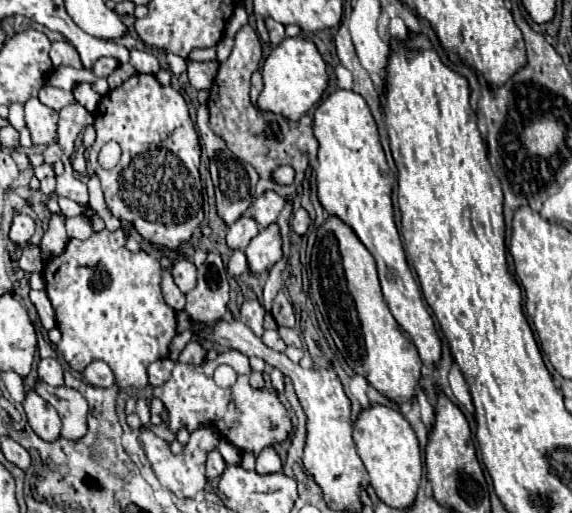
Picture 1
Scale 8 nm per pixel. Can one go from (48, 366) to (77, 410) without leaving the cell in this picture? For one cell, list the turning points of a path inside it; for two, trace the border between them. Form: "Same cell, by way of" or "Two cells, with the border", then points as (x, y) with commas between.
Two cells, with the border (39, 379), (54, 387), (64, 385)

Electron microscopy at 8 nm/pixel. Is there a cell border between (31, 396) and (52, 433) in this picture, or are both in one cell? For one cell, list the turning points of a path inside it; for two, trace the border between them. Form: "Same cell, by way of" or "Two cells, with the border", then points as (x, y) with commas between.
Same cell, by way of (44, 434)

